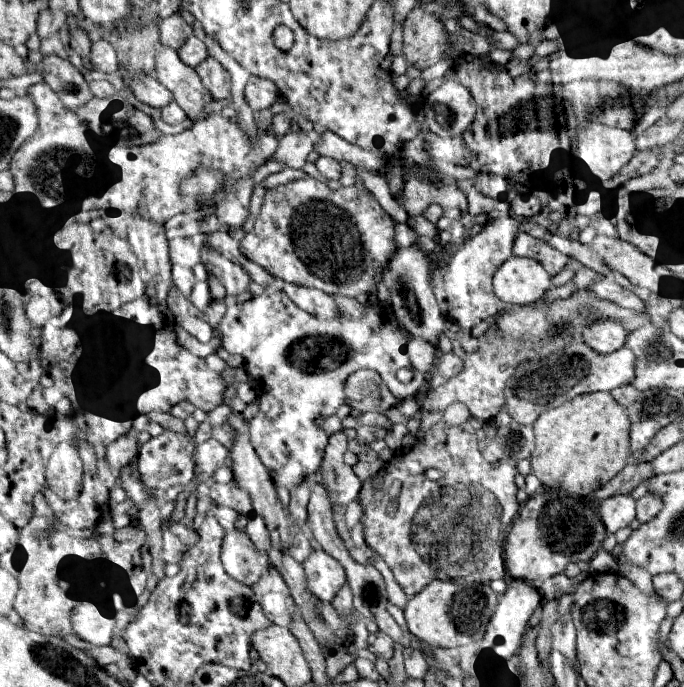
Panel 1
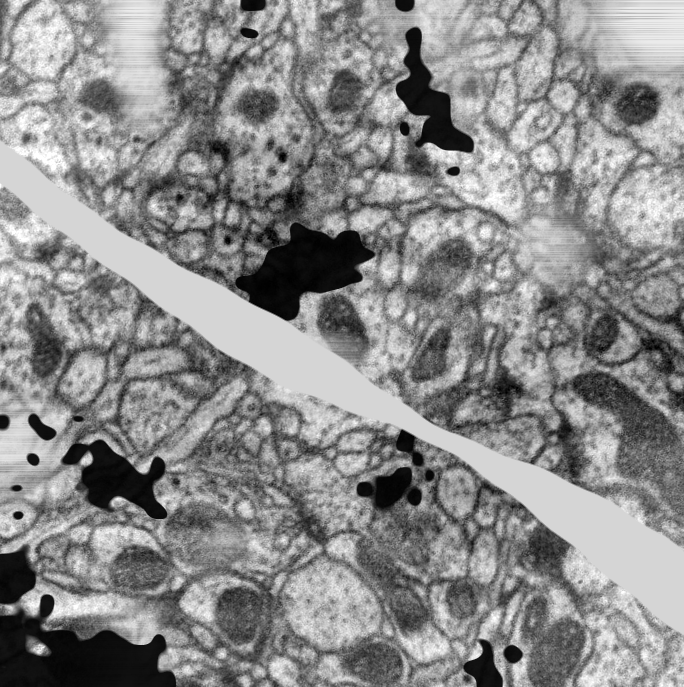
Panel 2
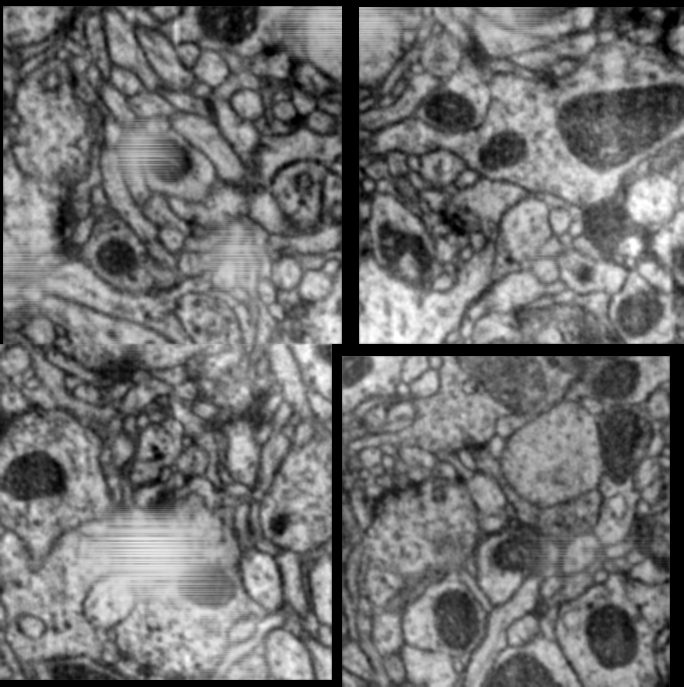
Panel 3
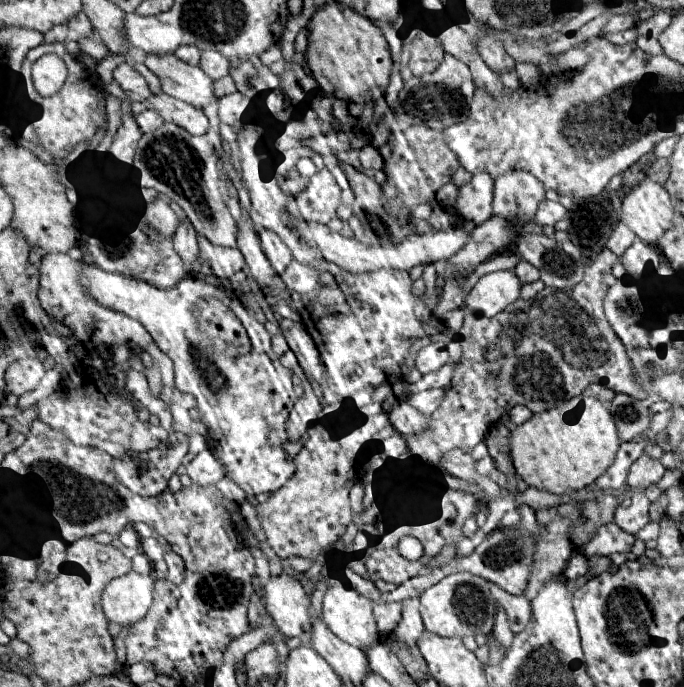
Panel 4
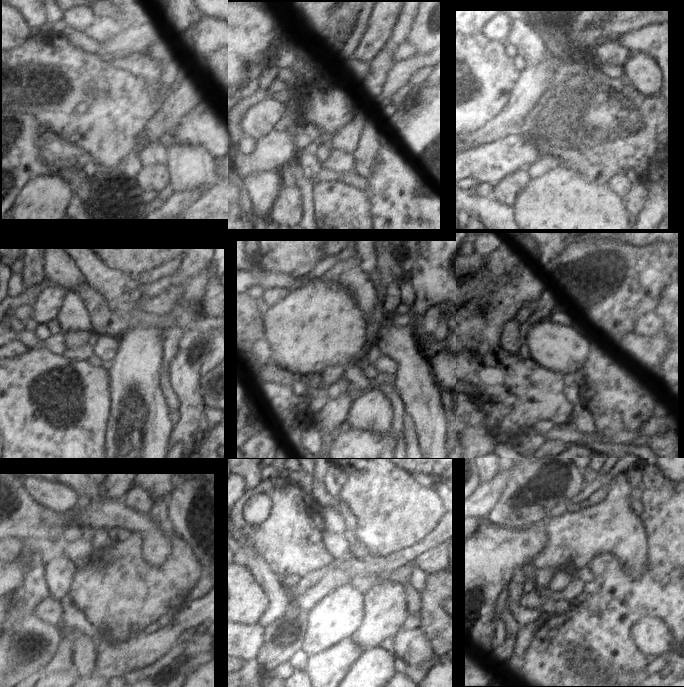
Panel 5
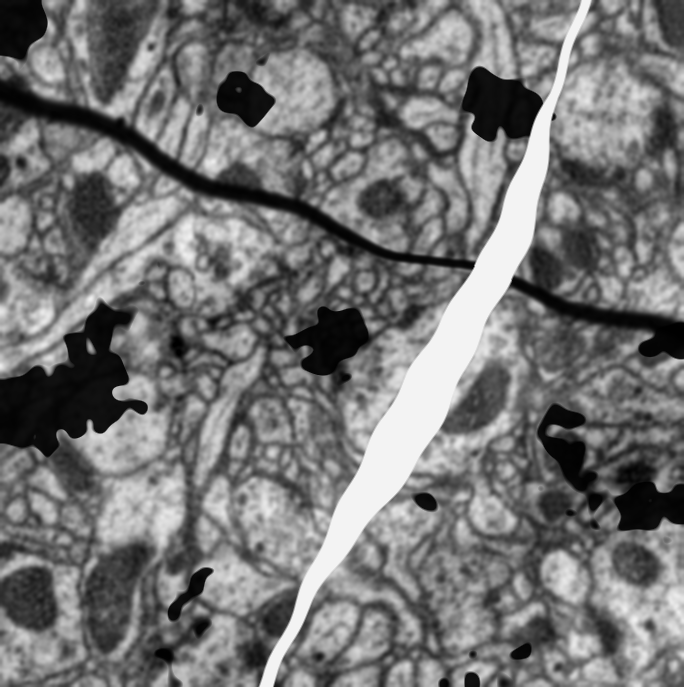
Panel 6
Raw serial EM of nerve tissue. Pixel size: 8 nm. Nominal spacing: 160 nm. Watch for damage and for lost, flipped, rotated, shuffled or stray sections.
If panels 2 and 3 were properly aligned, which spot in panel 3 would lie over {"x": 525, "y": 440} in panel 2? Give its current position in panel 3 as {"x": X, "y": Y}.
{"x": 524, "y": 227}

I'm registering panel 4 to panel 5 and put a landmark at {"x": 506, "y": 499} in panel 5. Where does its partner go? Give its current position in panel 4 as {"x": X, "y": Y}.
{"x": 168, "y": 257}

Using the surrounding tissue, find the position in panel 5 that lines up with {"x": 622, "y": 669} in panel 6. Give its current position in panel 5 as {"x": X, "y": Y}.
{"x": 605, "y": 424}

